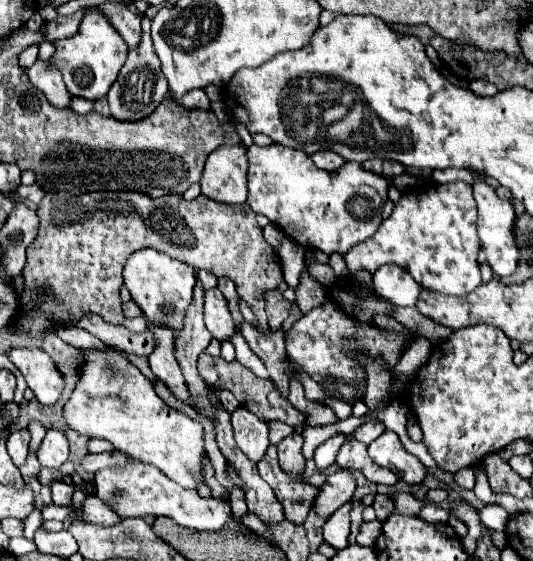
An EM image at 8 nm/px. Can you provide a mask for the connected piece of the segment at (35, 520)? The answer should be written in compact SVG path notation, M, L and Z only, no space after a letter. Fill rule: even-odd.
M35 508L30 515L23 520L24 532L23 536L27 539L34 540L34 533L43 523L41 510Z

